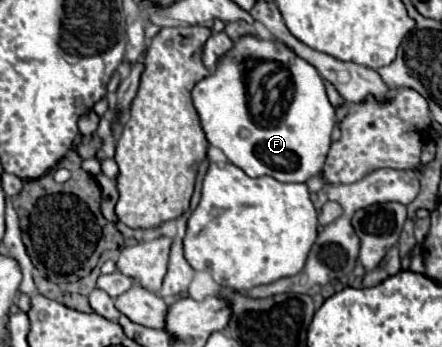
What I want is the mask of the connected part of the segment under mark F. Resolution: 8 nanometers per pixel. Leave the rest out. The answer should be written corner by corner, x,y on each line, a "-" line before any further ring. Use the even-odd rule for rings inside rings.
244,35
234,41
234,47
220,57
216,69
198,81
192,89
192,101
200,115
202,129
210,145
224,151
228,161
238,165
248,177
274,177
282,183
306,183
312,175
318,175
324,167
328,149
330,149
330,133
334,127
334,107
328,101
324,79
320,73
302,57
298,57
290,47
286,47
278,39
260,39
256,35
-
258,61
274,61
276,63
276,83
270,93
264,93
264,103
260,113
254,115
256,107
250,107
250,93
246,85
246,71
254,67

